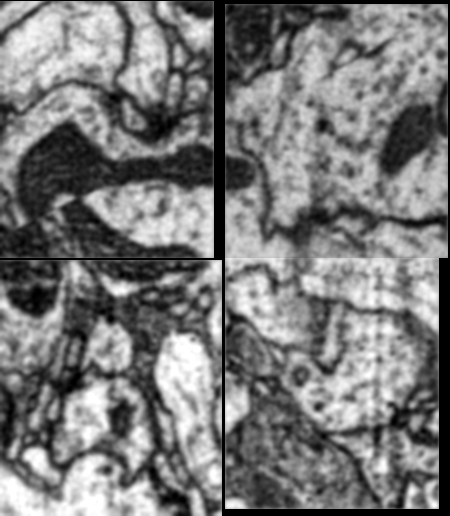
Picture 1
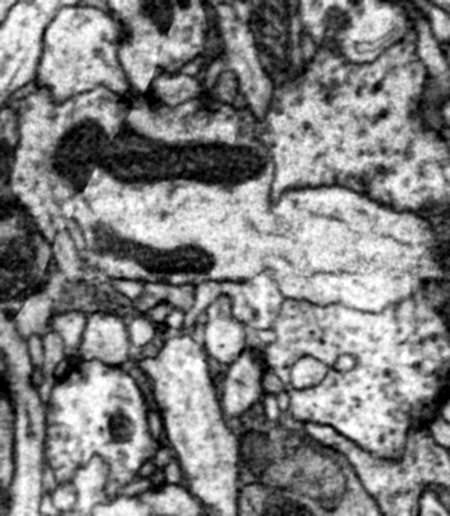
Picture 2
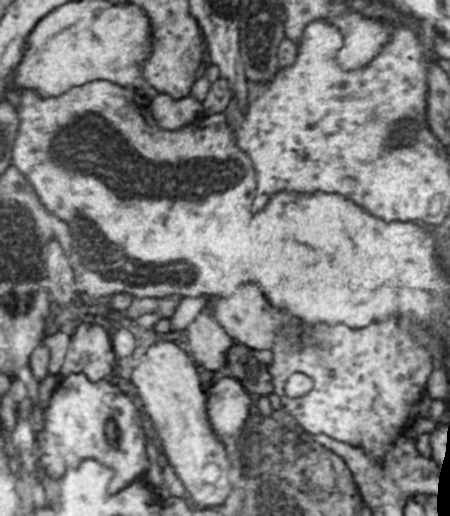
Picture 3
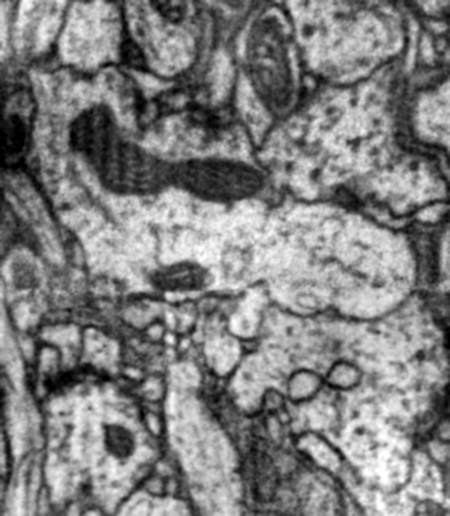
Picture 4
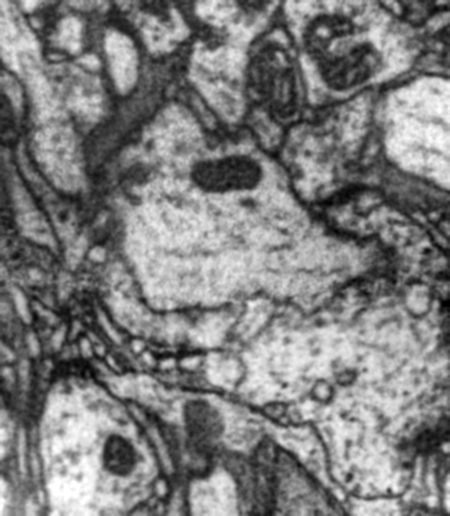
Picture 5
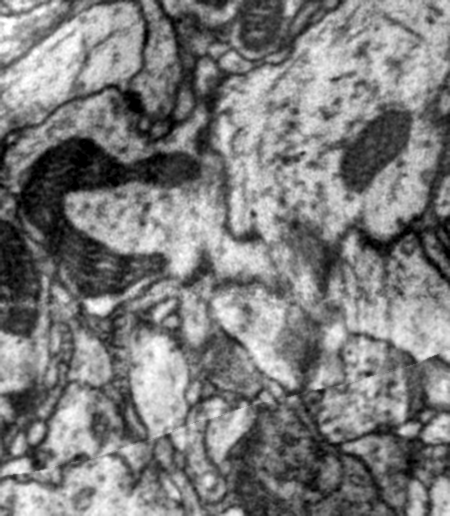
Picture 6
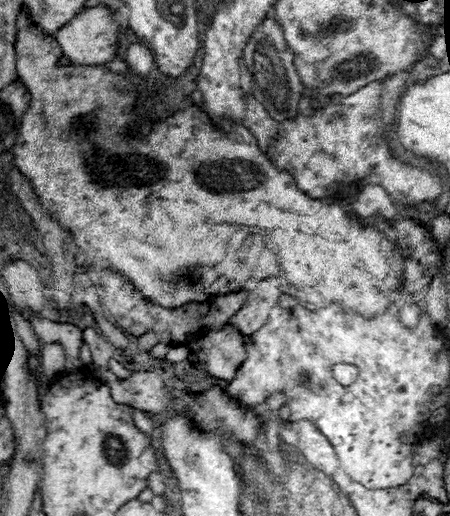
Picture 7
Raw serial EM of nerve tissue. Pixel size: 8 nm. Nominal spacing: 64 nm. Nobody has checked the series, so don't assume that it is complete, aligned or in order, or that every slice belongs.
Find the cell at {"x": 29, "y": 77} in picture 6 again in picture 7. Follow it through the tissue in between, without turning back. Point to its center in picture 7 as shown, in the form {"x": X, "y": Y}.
{"x": 92, "y": 39}

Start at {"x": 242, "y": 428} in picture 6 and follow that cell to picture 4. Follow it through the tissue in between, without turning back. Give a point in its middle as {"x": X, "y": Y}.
{"x": 408, "y": 374}

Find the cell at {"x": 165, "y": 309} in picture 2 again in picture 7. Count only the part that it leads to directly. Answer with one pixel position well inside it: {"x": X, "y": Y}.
{"x": 145, "y": 343}

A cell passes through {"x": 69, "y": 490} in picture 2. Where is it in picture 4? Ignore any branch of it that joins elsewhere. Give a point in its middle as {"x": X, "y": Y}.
{"x": 140, "y": 513}

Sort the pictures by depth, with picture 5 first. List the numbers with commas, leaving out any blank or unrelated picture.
5, 7, 4, 2, 3, 1, 6

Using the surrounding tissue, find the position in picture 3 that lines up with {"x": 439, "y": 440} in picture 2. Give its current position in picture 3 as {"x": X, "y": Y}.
{"x": 428, "y": 453}

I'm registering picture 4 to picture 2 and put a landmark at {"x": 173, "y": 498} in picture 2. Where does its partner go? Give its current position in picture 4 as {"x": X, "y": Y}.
{"x": 175, "y": 504}

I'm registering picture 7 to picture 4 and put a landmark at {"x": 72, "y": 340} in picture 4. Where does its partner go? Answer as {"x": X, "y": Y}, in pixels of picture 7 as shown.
{"x": 75, "y": 341}

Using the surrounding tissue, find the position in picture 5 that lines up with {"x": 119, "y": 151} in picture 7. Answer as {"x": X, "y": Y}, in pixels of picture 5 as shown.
{"x": 116, "y": 150}

